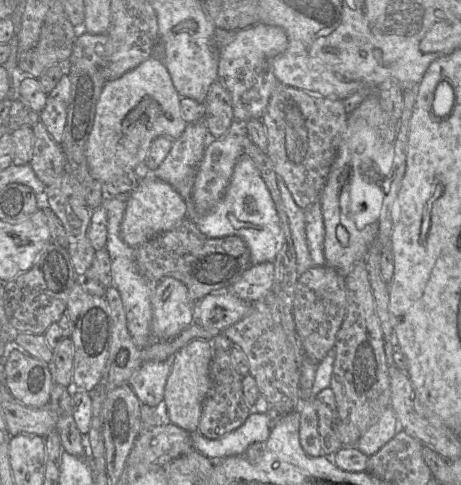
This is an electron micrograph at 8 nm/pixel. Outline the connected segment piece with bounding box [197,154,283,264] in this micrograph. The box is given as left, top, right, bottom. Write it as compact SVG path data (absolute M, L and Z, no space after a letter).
M246 154L236 163L224 197L207 214L197 219L200 231L208 238L239 236L248 245L253 264L274 262L283 244L280 219L270 191L253 161Z

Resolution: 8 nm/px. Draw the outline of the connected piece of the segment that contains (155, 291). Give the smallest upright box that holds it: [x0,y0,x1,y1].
[151,277,196,341]

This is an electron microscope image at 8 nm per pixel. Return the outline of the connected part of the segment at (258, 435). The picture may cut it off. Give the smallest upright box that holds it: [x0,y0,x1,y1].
[191,412,270,462]

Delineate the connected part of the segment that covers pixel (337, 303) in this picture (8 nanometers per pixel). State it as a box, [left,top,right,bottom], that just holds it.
[293,265,347,364]

